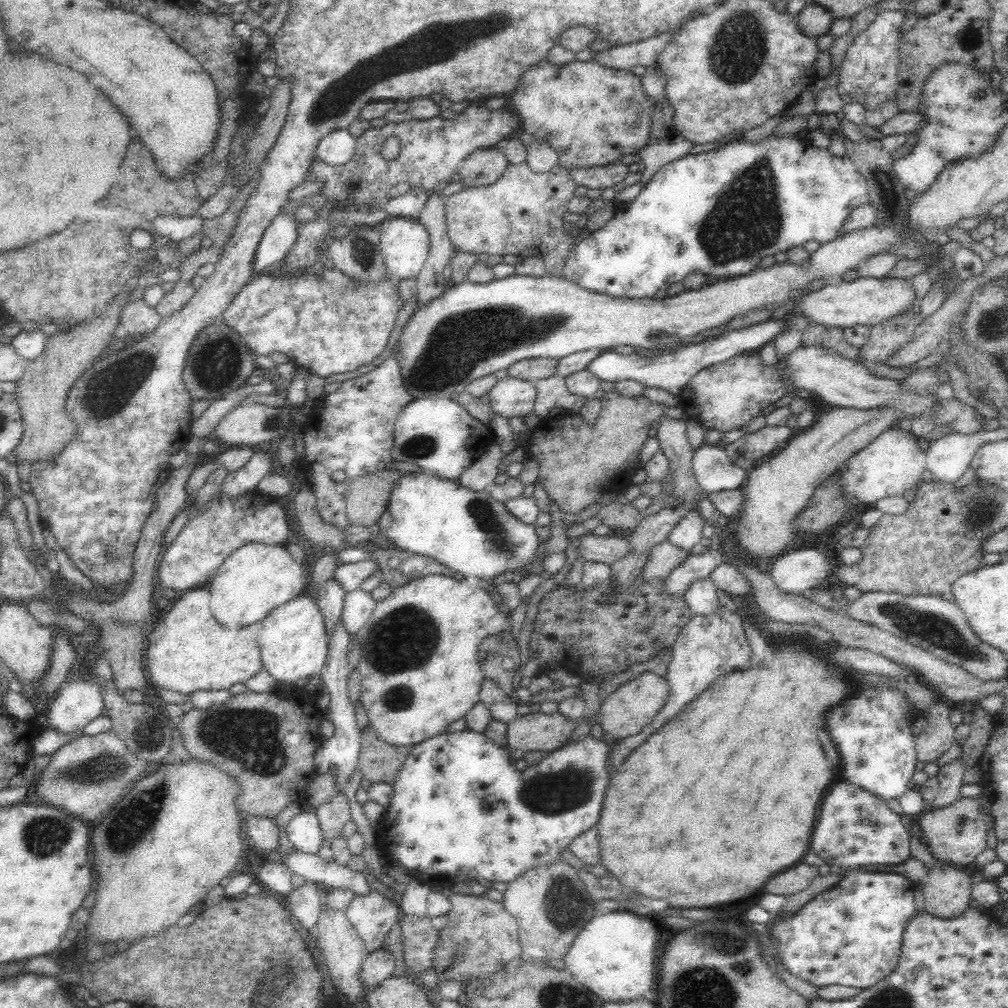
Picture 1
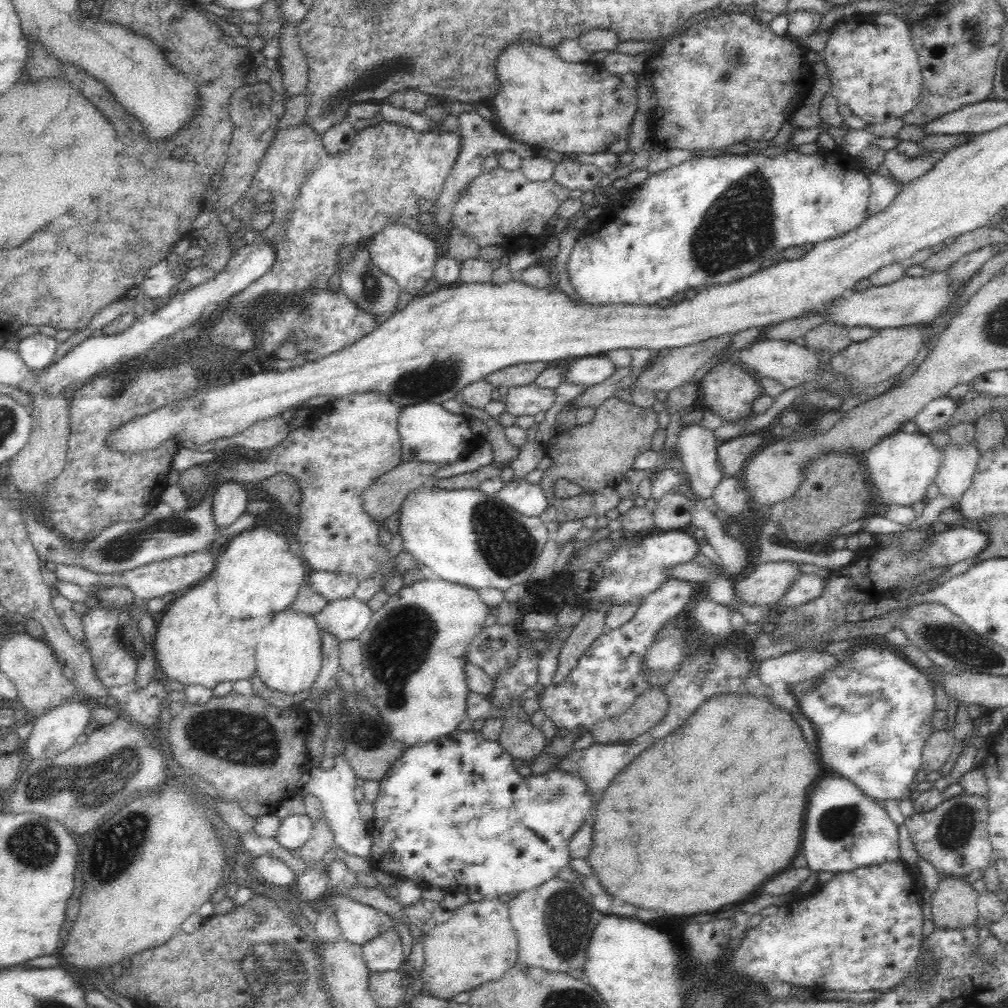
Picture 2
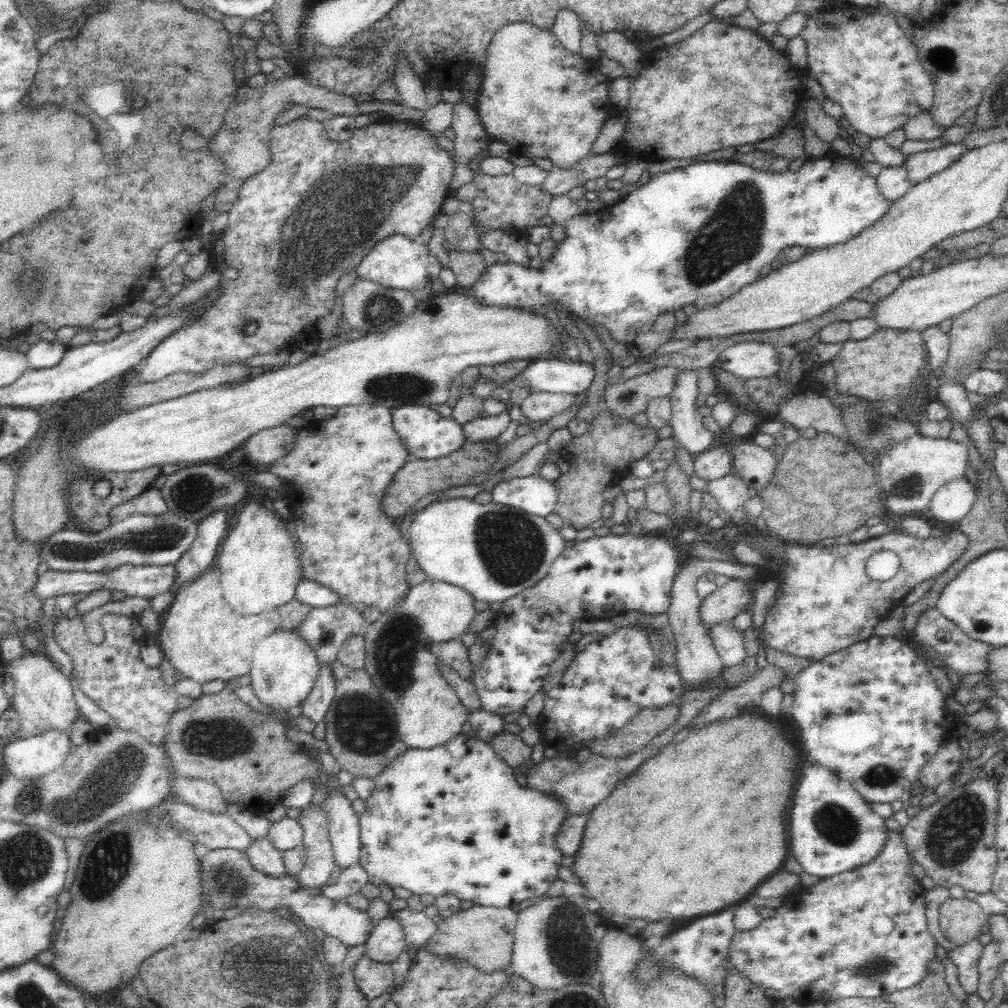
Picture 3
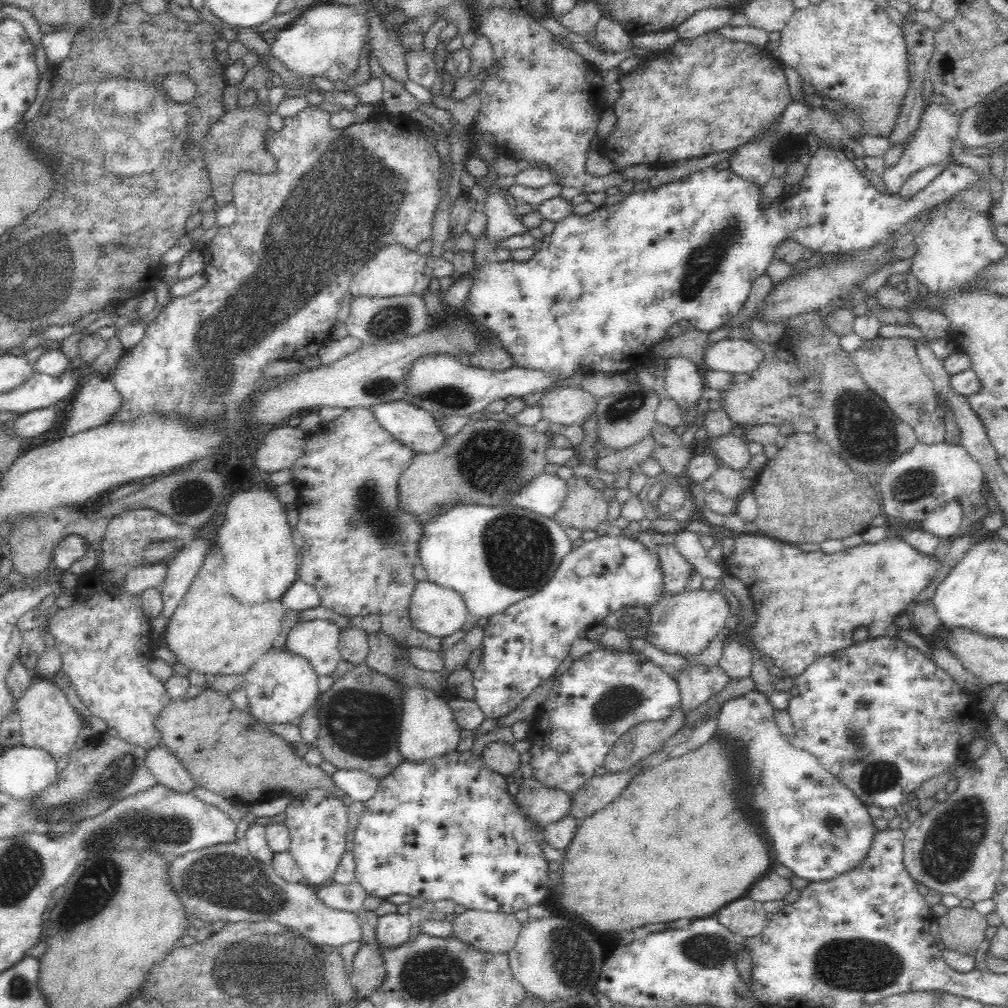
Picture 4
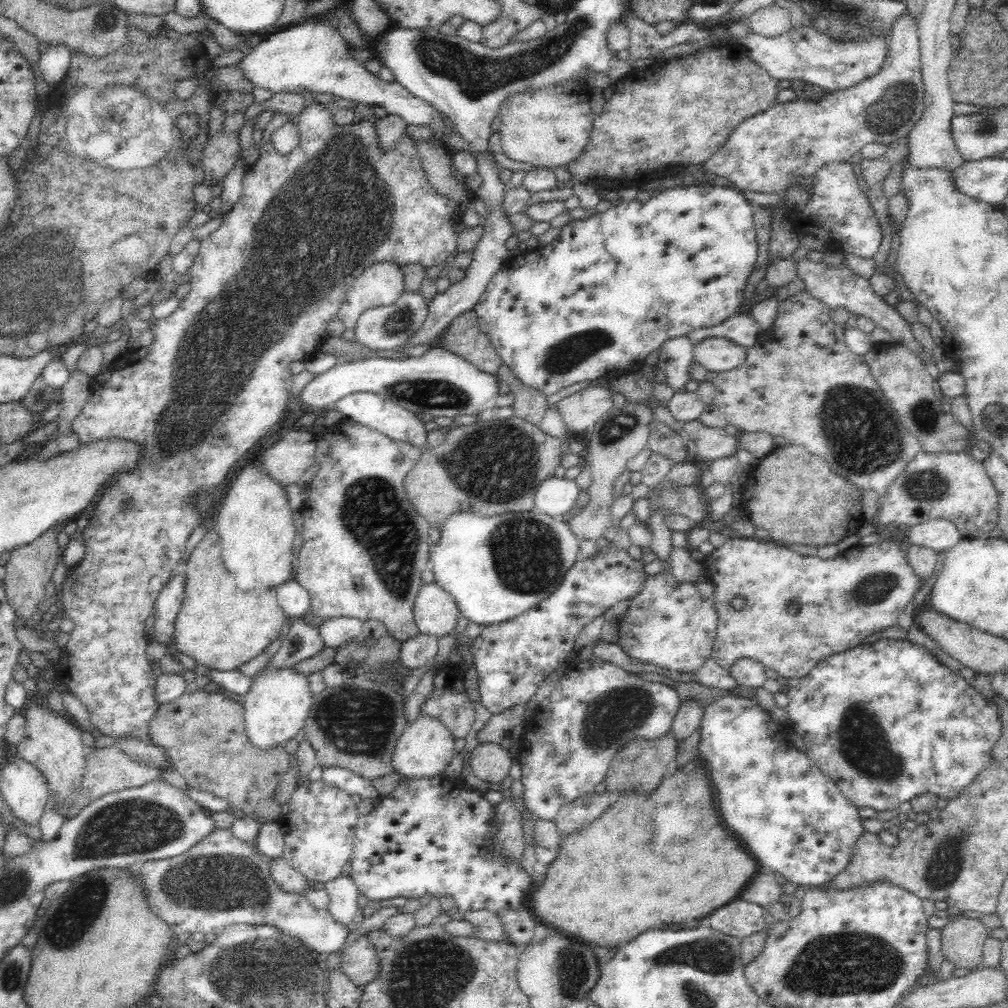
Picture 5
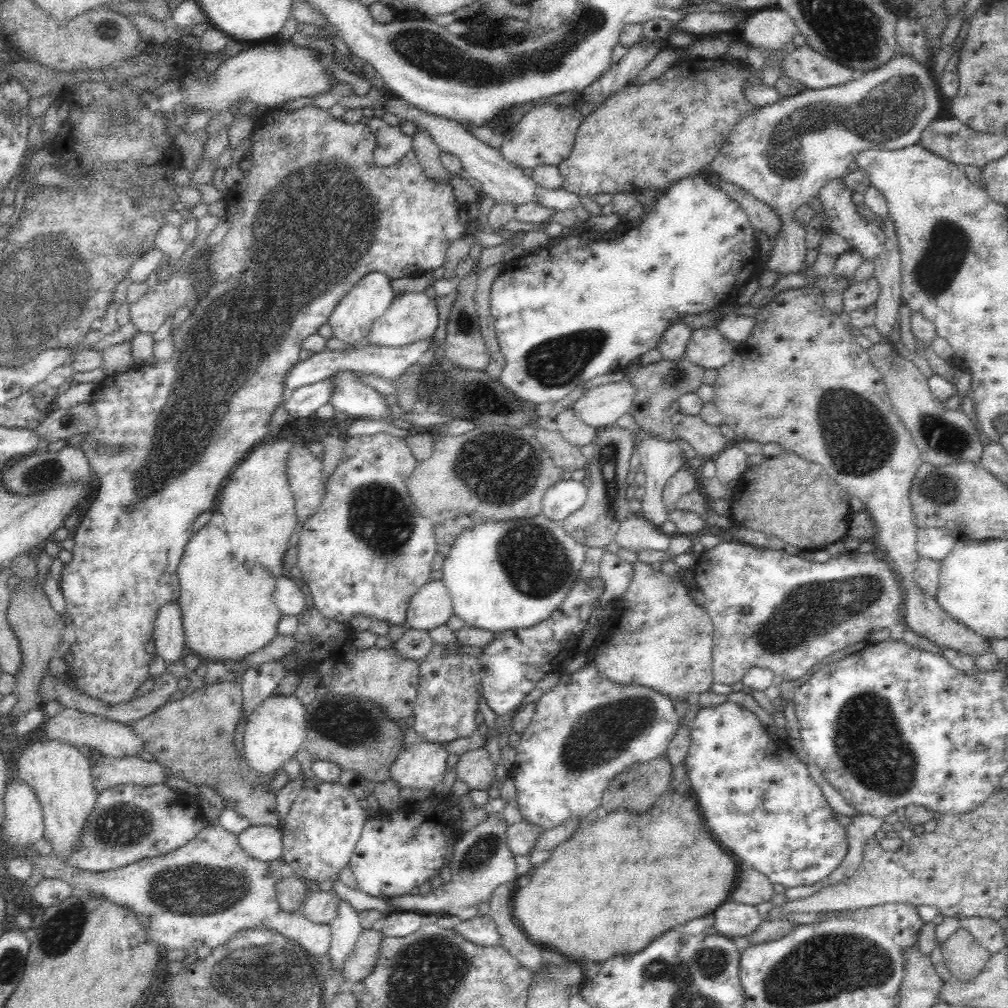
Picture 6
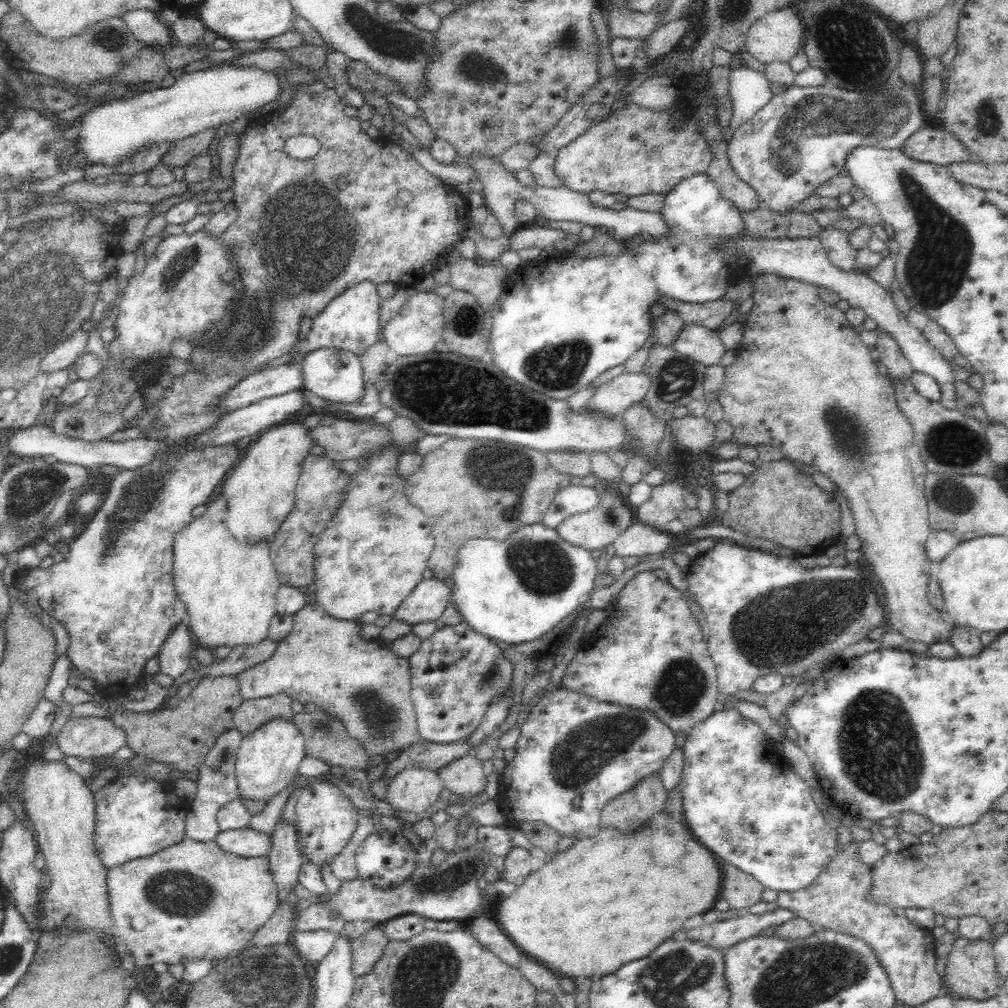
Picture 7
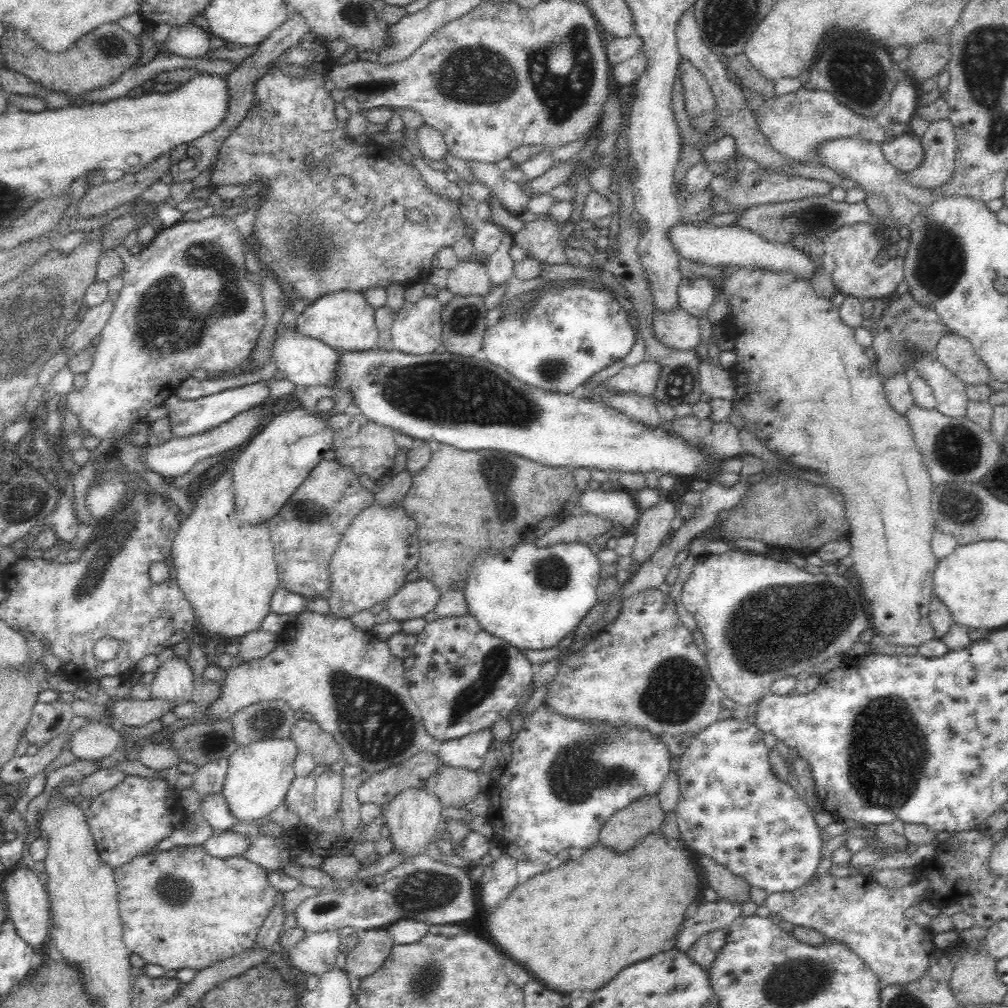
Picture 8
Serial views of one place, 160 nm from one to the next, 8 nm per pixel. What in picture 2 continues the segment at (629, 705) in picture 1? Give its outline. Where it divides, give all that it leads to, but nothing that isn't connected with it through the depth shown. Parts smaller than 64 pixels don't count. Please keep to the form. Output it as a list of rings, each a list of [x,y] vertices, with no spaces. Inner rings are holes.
[[[652,687],[640,695],[623,714],[590,727],[594,743],[620,744],[635,739],[658,724],[668,712],[668,697],[661,687]]]

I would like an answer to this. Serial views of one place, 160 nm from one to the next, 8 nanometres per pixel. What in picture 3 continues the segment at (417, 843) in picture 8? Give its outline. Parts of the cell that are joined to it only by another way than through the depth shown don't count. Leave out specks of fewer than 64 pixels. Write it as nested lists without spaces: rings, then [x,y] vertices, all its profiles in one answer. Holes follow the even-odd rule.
[[[428,577],[424,582],[411,586],[399,605],[380,615],[376,622],[366,625],[362,633],[366,649],[364,667],[380,689],[383,699],[394,708],[399,739],[408,749],[439,747],[460,735],[468,710],[460,702],[454,689],[448,687],[444,677],[440,677],[439,660],[428,651],[428,646],[461,638],[461,634],[476,614],[474,600],[468,591]]]

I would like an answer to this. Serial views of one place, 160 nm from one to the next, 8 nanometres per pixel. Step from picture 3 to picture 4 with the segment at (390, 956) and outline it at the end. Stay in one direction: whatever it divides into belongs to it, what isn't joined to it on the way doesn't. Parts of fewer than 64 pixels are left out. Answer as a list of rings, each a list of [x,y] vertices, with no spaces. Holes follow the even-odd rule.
[[[392,913],[377,918],[376,938],[379,946],[400,946],[410,938],[409,913]]]

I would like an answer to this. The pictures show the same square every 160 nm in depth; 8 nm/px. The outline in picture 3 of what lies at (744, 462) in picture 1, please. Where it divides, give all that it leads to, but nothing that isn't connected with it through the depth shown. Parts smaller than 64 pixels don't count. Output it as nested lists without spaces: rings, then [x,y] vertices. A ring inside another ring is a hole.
[[[728,445],[710,448],[694,457],[694,474],[706,480],[718,480],[732,471],[732,455]]]

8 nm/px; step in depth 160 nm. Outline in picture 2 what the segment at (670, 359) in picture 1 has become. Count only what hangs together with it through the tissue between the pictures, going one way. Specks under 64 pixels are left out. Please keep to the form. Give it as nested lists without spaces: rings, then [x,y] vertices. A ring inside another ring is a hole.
[[[604,355],[579,357],[560,372],[562,373],[560,383],[570,383],[570,385],[574,383],[582,385],[582,388],[600,384],[617,370],[612,364]]]

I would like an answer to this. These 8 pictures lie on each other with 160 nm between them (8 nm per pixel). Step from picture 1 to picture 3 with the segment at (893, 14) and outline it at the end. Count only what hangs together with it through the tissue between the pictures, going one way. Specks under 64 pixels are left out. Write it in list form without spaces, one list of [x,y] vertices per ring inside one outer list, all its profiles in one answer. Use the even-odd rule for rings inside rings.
[[[832,3],[822,6],[814,10],[814,12],[804,12],[806,15],[806,20],[804,20],[804,28],[800,30],[796,36],[800,36],[801,39],[805,41],[805,54],[807,57],[807,68],[803,74],[809,76],[813,80],[816,80],[821,89],[824,89],[824,94],[834,102],[838,102],[841,106],[843,120],[850,129],[856,129],[859,133],[866,134],[870,138],[880,138],[886,136],[889,132],[895,131],[900,128],[903,124],[906,124],[912,116],[918,114],[919,112],[924,112],[924,110],[929,110],[934,98],[934,86],[931,82],[931,76],[924,71],[922,63],[920,62],[918,51],[912,42],[906,37],[906,34],[902,31],[902,28],[898,26],[896,21],[890,16],[886,16],[878,12],[868,12],[863,7],[856,8],[855,5],[850,4],[849,7],[846,3],[834,4]]]

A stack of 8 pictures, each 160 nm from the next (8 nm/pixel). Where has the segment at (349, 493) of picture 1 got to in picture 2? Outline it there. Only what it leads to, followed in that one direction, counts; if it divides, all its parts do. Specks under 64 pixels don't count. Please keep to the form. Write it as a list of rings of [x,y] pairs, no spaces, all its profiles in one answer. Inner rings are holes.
[[[403,460],[391,471],[379,476],[379,479],[376,479],[363,492],[363,509],[368,513],[368,516],[371,516],[376,522],[382,524],[388,516],[394,515],[401,510],[403,502],[407,499],[408,495],[411,495],[411,492],[418,491],[419,488],[429,485],[436,471],[439,471],[442,467],[448,466],[449,464],[450,462],[436,464]]]

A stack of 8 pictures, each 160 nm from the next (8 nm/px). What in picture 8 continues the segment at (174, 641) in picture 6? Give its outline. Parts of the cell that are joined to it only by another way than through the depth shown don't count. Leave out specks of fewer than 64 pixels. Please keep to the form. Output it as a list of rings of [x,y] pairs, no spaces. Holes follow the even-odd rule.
[[[171,655],[163,656],[156,677],[148,686],[152,699],[176,701],[176,704],[190,701],[194,687],[192,669],[186,659]]]

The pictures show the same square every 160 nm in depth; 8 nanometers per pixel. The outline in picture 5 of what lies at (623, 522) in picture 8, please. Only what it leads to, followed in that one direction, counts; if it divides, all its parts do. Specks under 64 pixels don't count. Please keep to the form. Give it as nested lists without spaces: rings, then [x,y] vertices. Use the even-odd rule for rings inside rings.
[[[564,477],[547,478],[537,488],[535,509],[550,516],[561,518],[569,513],[581,492],[582,489],[576,485],[574,480],[568,480]]]

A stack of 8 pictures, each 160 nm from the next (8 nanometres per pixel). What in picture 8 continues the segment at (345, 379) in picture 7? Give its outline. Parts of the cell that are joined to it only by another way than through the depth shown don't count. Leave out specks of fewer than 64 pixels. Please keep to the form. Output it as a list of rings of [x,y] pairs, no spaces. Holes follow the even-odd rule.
[[[297,327],[293,330],[276,330],[276,335],[273,360],[276,362],[277,370],[284,375],[284,379],[302,386],[328,386],[334,380],[336,365],[339,364],[336,349],[304,336]]]

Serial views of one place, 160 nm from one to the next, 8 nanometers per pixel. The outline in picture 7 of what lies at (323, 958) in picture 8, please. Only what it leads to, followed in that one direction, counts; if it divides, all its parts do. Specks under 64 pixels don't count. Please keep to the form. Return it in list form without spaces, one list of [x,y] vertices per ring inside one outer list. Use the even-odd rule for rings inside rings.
[[[331,930],[293,931],[291,942],[306,963],[320,962],[331,950],[337,937]]]

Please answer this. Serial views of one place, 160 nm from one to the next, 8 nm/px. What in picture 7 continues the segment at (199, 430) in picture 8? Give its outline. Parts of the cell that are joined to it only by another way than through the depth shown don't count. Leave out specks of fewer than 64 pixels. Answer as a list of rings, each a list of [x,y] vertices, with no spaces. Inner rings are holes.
[[[284,364],[275,368],[256,371],[238,380],[230,390],[218,396],[214,404],[217,414],[230,414],[237,408],[244,408],[261,398],[280,396],[302,389],[302,375],[299,364]]]

